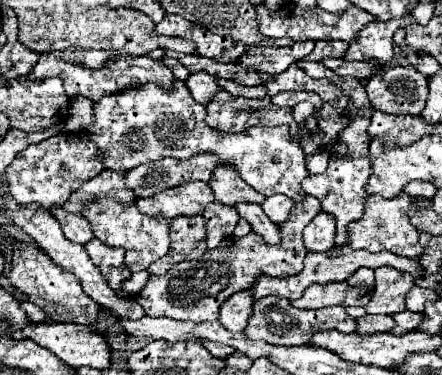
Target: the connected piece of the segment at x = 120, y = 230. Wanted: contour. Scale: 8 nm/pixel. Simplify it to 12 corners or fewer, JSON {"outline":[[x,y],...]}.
{"outline":[[101,197],[85,219],[125,269],[143,271],[169,251],[169,225],[133,203]]}

